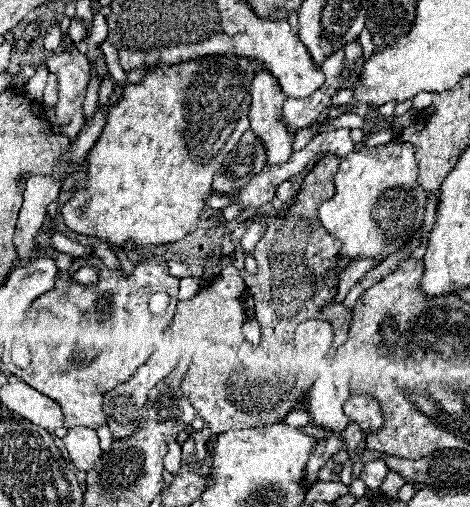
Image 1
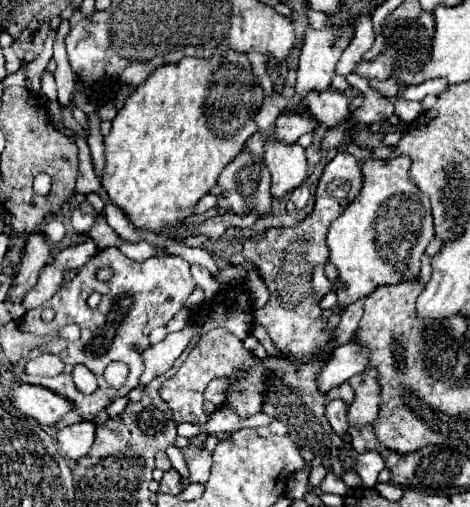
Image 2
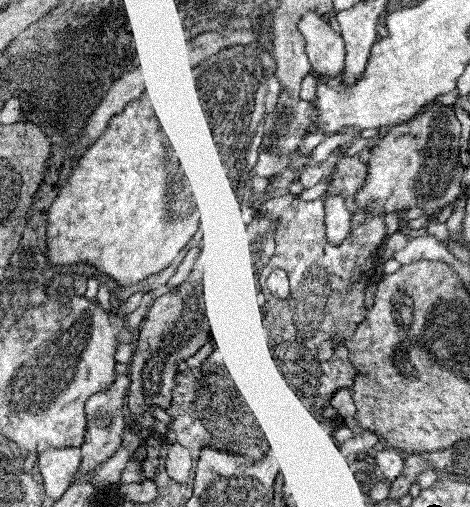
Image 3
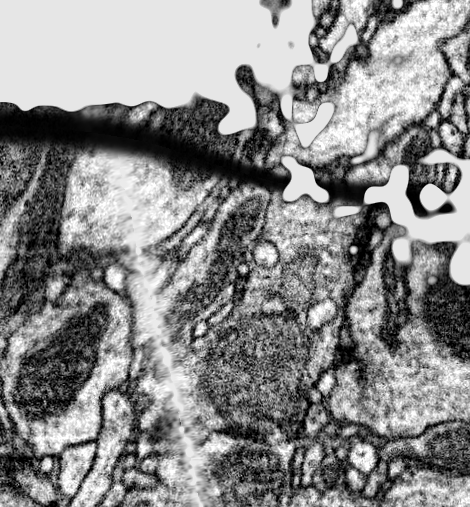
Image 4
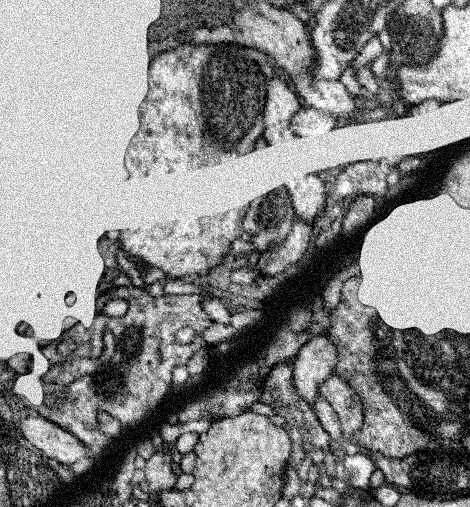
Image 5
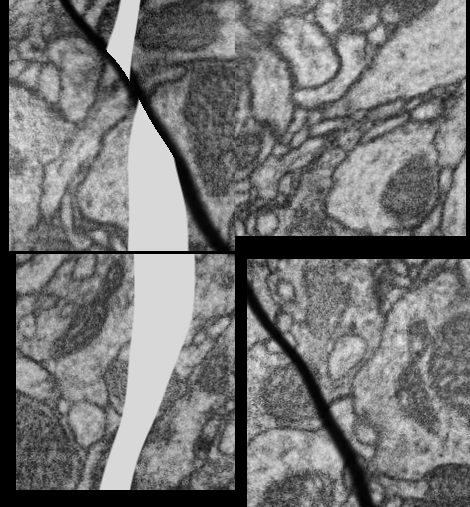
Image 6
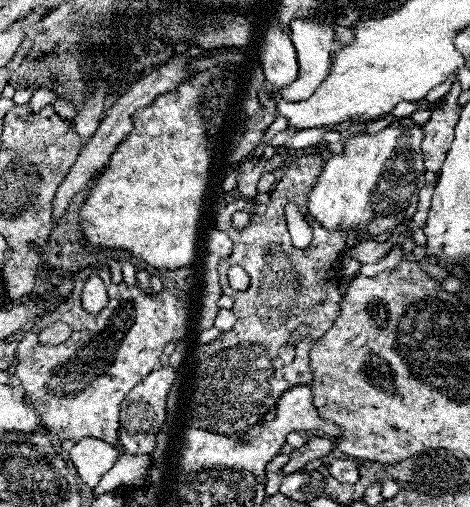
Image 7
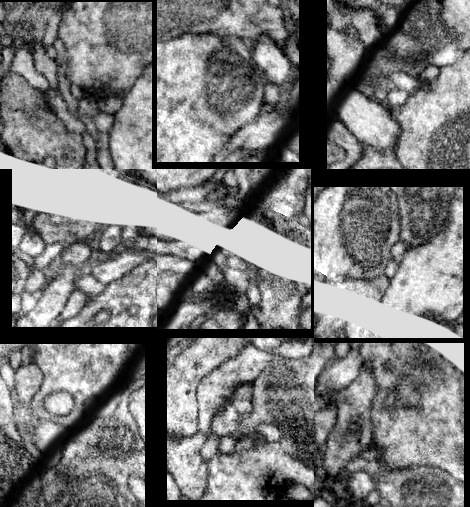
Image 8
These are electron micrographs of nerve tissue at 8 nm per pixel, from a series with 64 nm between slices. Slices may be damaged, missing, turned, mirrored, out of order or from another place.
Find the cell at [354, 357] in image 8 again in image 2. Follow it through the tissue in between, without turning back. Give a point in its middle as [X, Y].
[351, 359]

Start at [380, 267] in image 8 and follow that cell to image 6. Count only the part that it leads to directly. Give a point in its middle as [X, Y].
[388, 184]

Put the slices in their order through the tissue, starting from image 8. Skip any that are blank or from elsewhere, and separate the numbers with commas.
8, 2, 5, 1, 6, 7, 3, 4

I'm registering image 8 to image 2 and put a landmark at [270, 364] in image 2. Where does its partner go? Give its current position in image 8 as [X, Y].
[272, 364]

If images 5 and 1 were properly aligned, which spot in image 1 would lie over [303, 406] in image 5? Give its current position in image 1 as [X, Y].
[324, 416]

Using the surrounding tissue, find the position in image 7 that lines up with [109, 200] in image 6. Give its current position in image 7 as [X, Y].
[124, 220]

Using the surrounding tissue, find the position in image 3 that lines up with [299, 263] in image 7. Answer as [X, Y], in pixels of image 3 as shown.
[333, 262]

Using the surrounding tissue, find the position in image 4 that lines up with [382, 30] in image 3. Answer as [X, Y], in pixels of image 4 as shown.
[362, 51]

